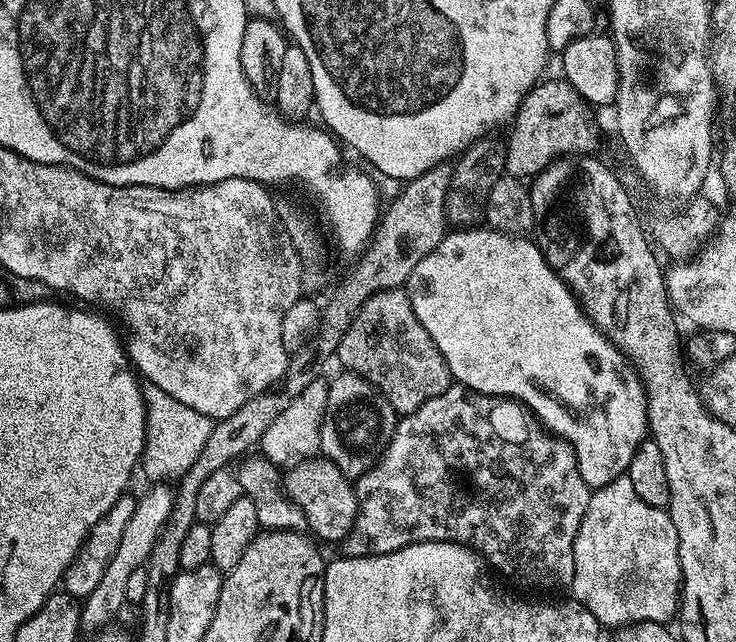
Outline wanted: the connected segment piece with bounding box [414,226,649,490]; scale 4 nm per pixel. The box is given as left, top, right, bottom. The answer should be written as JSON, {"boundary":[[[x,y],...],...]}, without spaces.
{"boundary":[[[464,226],[459,230],[449,231],[439,249],[431,252],[426,258],[422,258],[422,262],[414,273],[415,284],[416,312],[423,320],[430,338],[434,338],[438,350],[444,355],[444,360],[452,371],[453,381],[463,384],[466,388],[472,388],[475,392],[485,392],[487,396],[506,396],[513,400],[519,400],[544,425],[547,431],[560,437],[561,440],[567,440],[572,445],[576,455],[576,465],[589,489],[595,490],[606,486],[627,473],[634,454],[649,435],[647,398],[640,376],[628,357],[596,327],[592,317],[582,307],[580,300],[564,283],[561,273],[548,265],[547,258],[540,251],[539,243],[532,241],[531,244],[528,238],[505,236],[502,232],[493,232],[487,226]]]}

